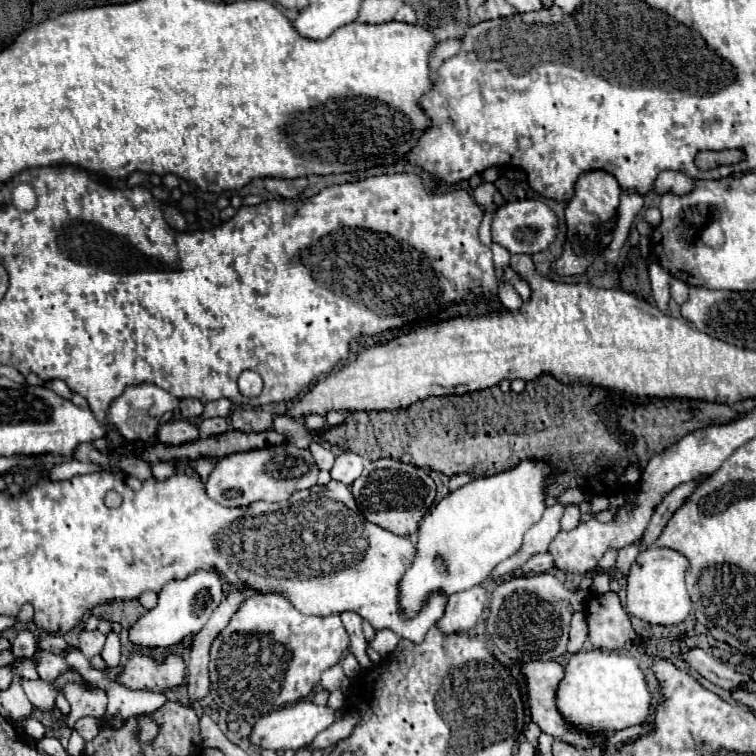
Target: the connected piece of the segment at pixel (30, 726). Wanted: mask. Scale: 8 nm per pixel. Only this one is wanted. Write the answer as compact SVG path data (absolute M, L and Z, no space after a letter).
M20 719L14 725L16 725L16 729L18 729L20 735L26 735L28 739L36 739L36 741L42 739L44 731L46 731L44 725L38 723L38 721L34 721L34 719Z

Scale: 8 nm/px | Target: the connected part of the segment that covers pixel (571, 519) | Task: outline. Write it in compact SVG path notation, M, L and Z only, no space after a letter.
M566 505L566 509L564 509L564 515L562 515L562 529L564 531L570 531L570 529L574 529L576 525L578 525L578 521L580 521L580 509L576 507L576 505Z

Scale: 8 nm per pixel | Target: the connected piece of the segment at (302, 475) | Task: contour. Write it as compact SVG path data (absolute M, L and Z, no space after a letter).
M282 443L264 449L234 453L232 457L222 457L208 477L206 487L208 497L224 507L248 507L254 501L284 501L294 491L314 487L318 471L320 469L308 449L298 449L292 443Z

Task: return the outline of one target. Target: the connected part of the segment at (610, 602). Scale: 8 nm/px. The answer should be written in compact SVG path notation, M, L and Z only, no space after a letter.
M616 593L594 597L588 601L588 637L596 649L620 649L626 641L634 641L630 617L620 605Z

